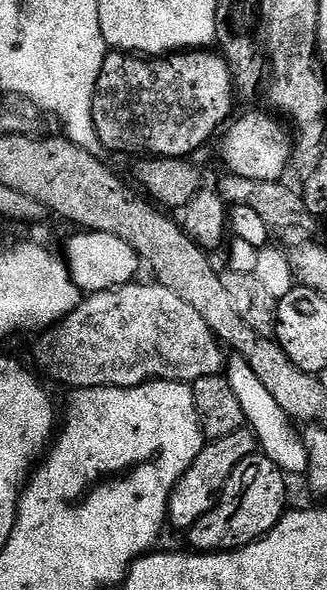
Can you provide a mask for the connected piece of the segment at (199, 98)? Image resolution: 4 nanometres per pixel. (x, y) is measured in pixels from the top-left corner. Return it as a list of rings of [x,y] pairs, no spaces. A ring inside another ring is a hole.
[[[191,49],[161,57],[139,57],[111,50],[100,69],[92,101],[92,121],[103,148],[129,157],[181,159],[198,151],[234,111],[236,90],[230,67],[221,54],[210,49]]]

